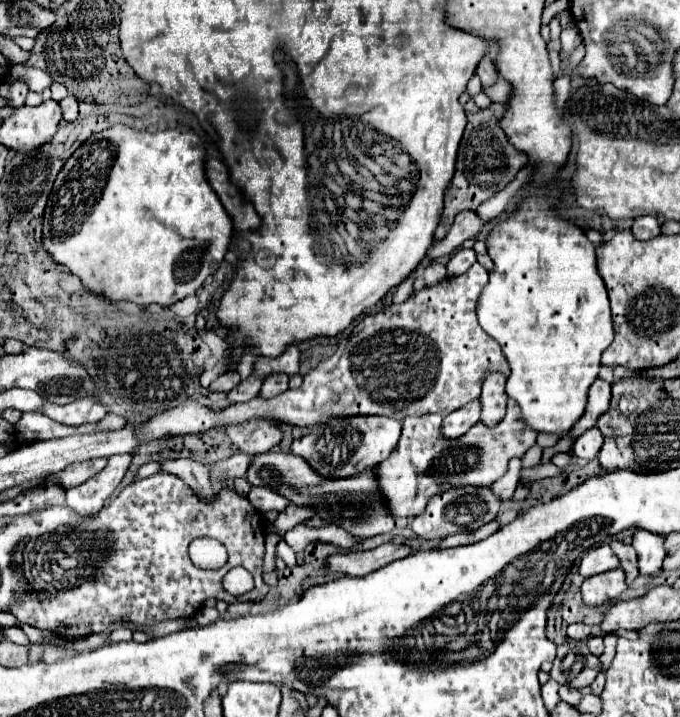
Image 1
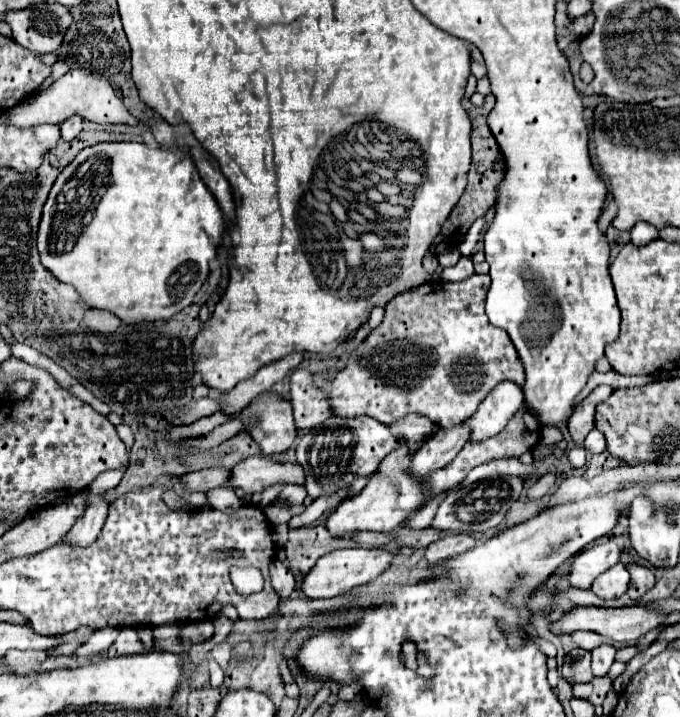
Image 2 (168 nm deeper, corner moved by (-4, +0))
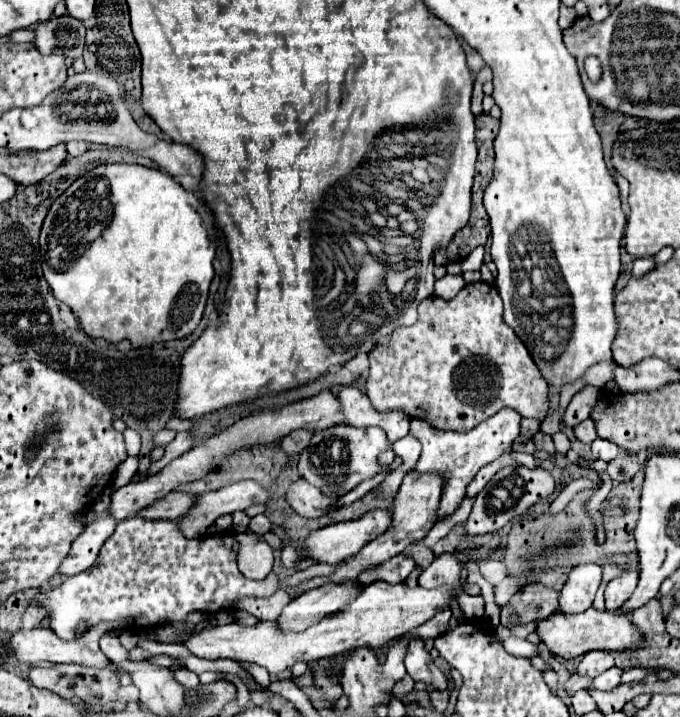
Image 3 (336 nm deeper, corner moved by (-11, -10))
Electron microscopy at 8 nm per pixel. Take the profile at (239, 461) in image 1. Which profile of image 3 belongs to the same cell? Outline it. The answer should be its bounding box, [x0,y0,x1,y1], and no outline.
[138,491,196,521]

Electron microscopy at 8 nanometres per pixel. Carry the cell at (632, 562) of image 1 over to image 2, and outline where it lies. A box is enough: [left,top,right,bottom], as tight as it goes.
[627,563,655,599]

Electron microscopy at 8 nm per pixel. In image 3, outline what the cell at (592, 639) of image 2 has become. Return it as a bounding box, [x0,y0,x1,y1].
[576,651,614,677]

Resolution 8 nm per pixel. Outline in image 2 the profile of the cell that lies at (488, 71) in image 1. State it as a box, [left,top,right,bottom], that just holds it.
[471,45,487,79]

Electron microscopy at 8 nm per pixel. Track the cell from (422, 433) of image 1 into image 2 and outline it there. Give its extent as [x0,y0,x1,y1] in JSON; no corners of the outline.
[325,407,541,537]

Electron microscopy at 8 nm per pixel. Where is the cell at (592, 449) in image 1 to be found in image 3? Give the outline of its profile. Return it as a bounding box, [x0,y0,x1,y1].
[592,439,620,461]

